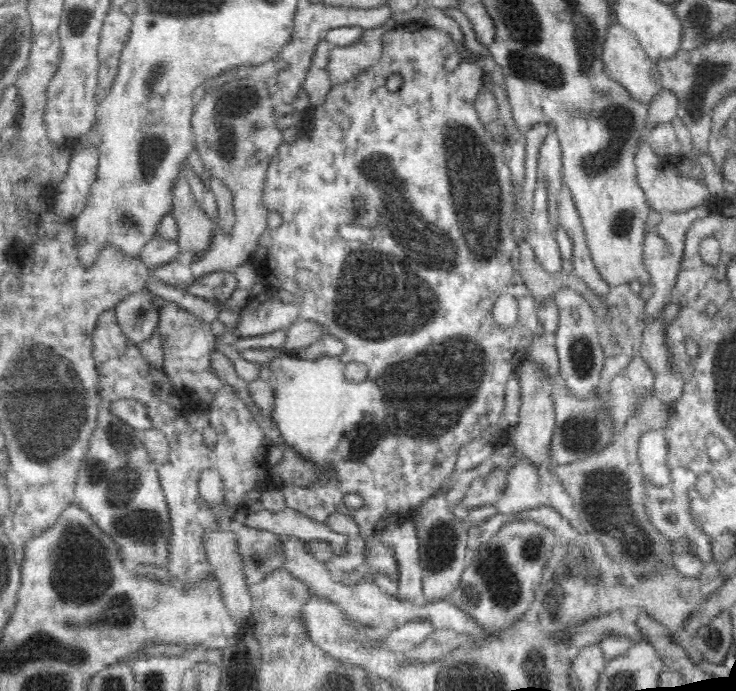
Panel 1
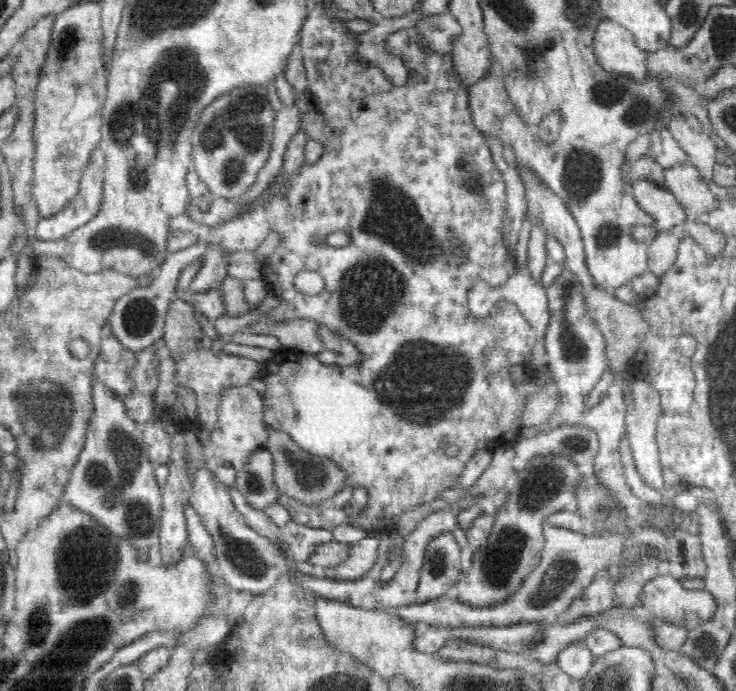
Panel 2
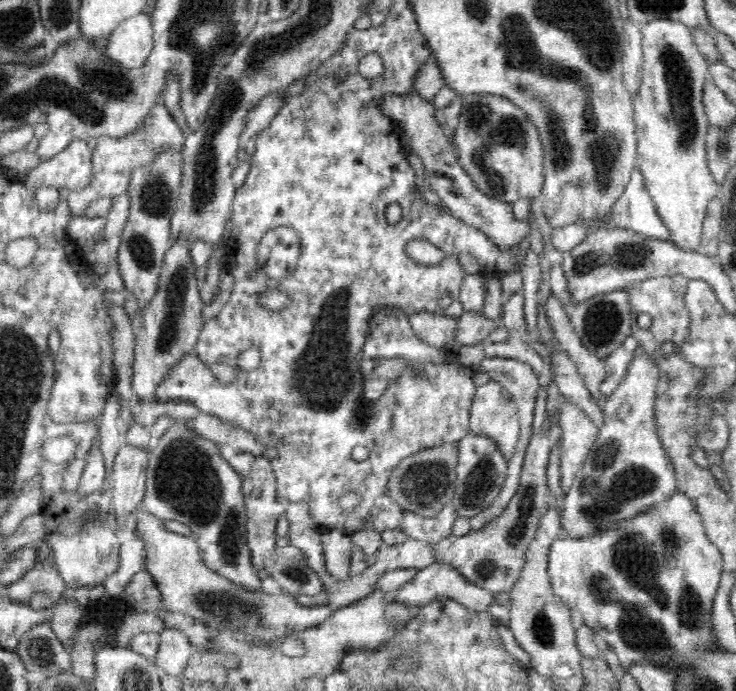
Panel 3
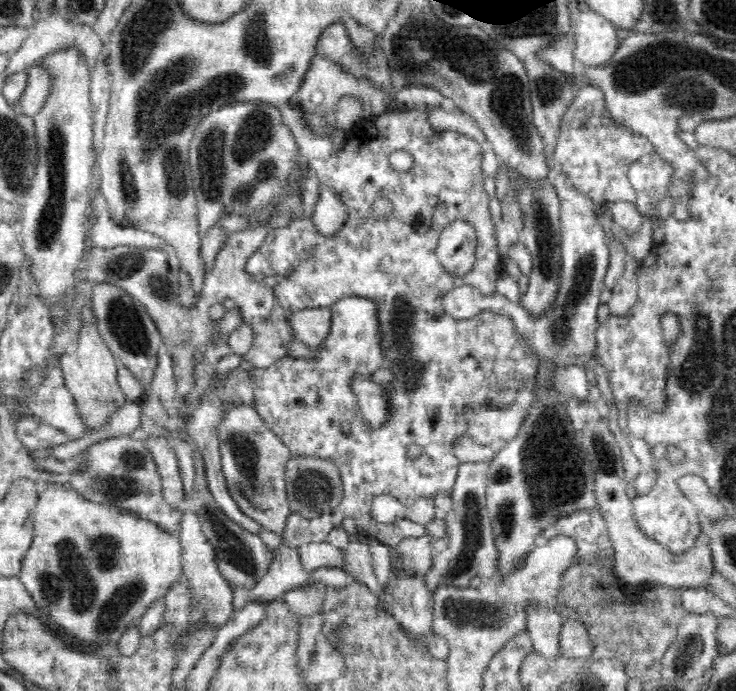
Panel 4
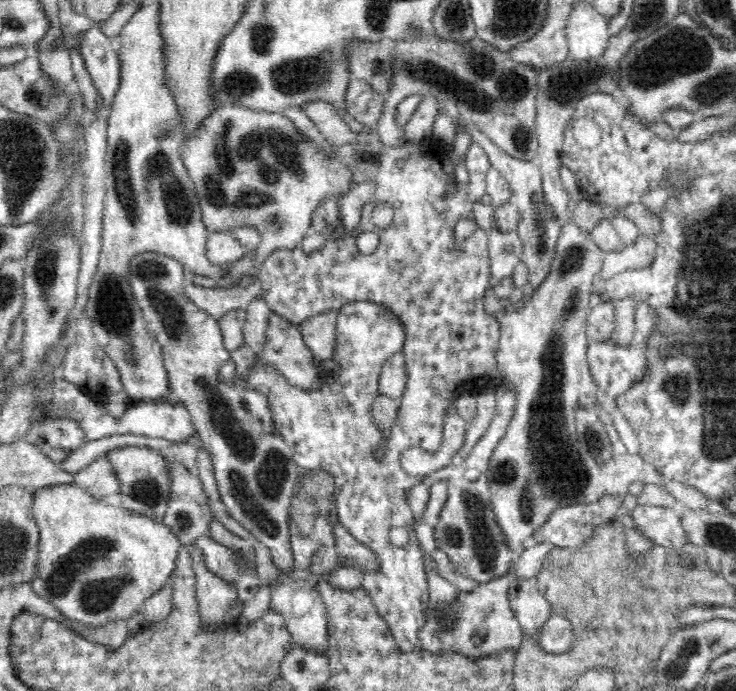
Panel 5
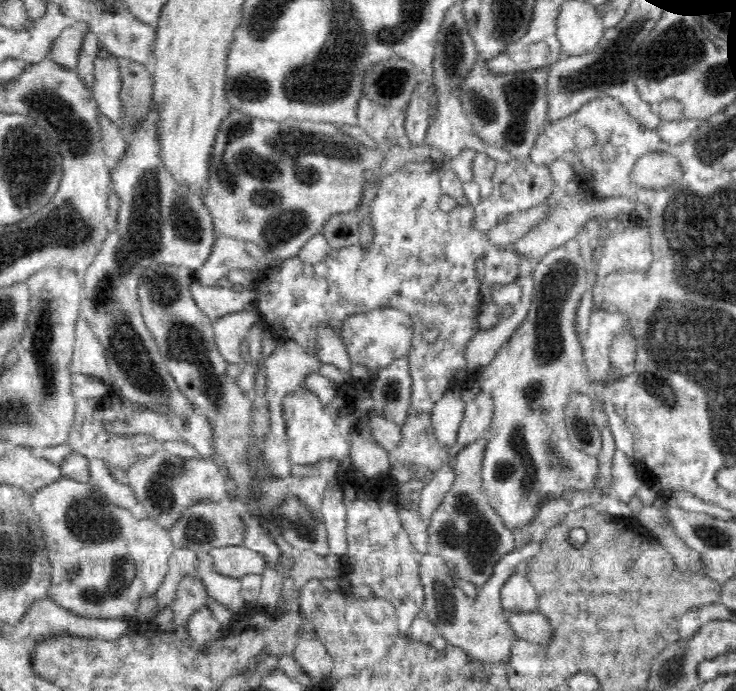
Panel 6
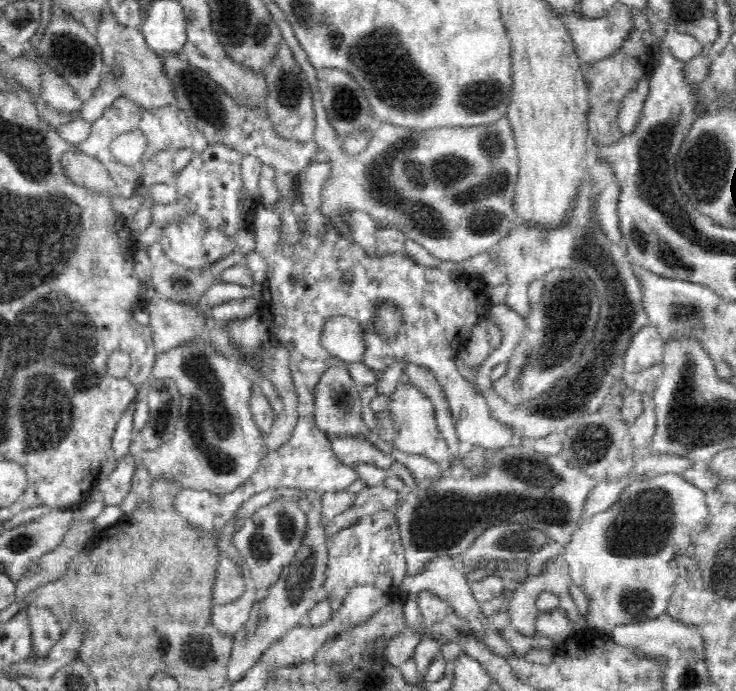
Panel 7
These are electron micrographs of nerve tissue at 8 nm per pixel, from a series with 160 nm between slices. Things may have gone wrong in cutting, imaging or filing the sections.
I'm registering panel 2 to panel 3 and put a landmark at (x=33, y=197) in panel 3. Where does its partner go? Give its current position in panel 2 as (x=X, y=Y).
(x=702, y=197)

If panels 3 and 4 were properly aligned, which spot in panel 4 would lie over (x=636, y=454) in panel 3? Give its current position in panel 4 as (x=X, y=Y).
(x=99, y=454)

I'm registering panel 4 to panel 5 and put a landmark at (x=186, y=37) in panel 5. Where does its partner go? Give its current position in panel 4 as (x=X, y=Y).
(x=186, y=37)

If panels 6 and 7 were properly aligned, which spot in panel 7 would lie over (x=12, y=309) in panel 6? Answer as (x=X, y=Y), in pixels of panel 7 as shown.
(x=723, y=309)

